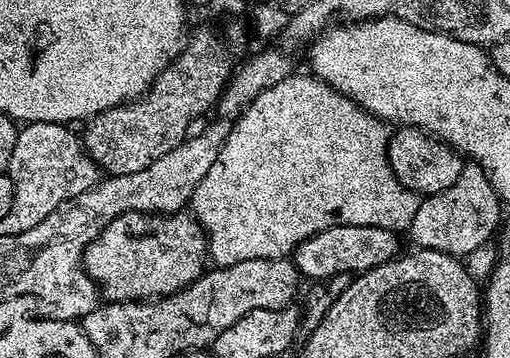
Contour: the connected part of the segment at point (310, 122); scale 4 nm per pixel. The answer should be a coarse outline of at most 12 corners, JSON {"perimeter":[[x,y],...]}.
{"perimeter":[[314,74],[252,99],[193,193],[216,267],[407,225],[389,127]]}

